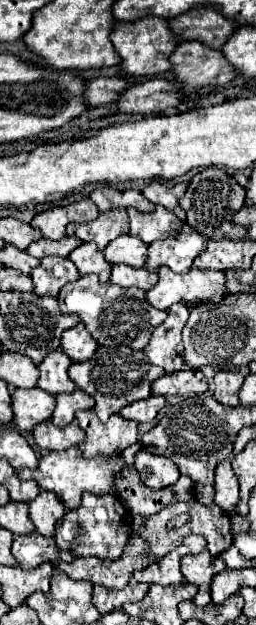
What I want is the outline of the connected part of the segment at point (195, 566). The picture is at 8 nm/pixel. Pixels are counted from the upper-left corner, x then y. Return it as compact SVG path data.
M208 551L198 555L184 555L182 557L182 575L188 583L198 585L198 593L194 597L196 605L208 605L210 599L210 581L216 573L226 569L220 557L212 557Z

